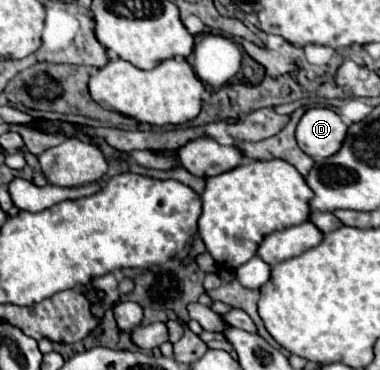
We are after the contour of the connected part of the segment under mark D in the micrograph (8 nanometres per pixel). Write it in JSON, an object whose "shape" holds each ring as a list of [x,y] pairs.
{"shape":[[[327,107],[307,109],[297,123],[297,143],[309,157],[329,157],[339,151],[347,133],[341,115]]]}

